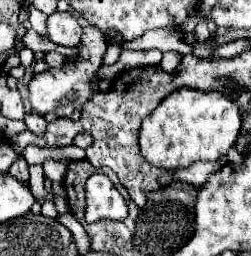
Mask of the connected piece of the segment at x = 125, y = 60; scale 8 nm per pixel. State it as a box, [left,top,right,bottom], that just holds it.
[99,50,163,78]

